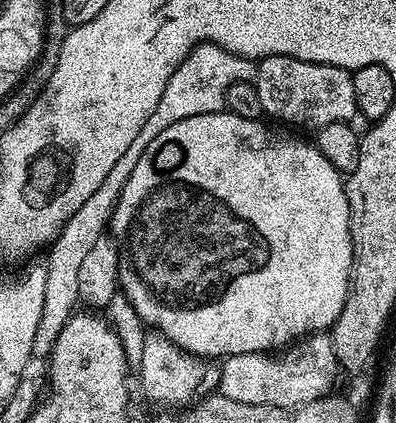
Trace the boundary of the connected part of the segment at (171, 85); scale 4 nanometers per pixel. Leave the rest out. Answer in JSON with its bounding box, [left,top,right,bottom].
[32,44,256,357]

